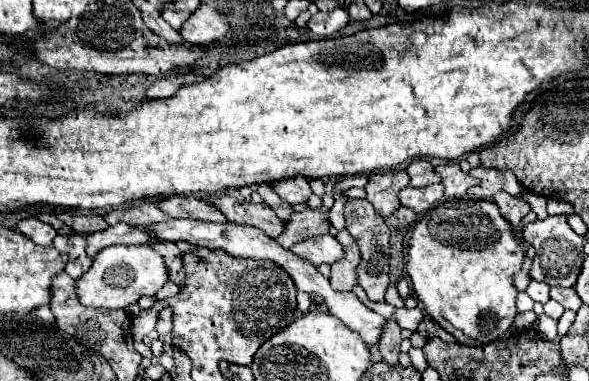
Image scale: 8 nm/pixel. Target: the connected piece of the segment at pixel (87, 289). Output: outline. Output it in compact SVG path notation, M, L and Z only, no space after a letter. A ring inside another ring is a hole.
M147 244L139 246L109 246L103 248L89 268L83 280L77 280L77 296L87 308L109 308L123 310L135 304L141 296L155 296L169 280L169 270L163 256Z

